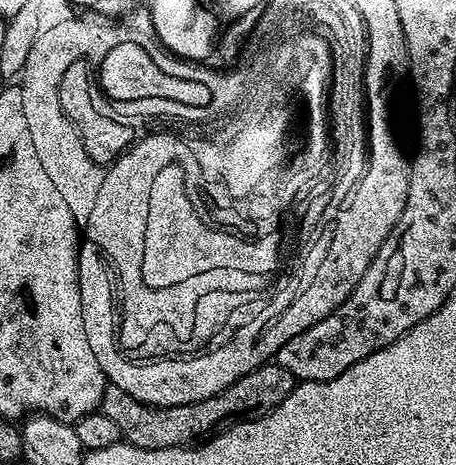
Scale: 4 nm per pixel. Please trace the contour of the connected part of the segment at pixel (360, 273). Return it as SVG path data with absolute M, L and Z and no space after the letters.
M379 129L371 139L371 156L366 156L367 179L363 186L349 197L342 214L339 214L329 231L329 253L323 264L318 265L318 272L302 284L303 287L284 307L277 310L277 321L273 326L261 332L256 339L247 339L247 343L234 343L228 338L223 344L212 346L205 357L198 361L179 363L160 363L159 367L131 367L131 363L123 363L119 355L111 347L111 335L107 335L107 327L103 327L103 315L95 315L99 289L105 289L107 279L104 268L90 257L80 258L78 263L78 289L81 296L81 313L85 326L85 337L89 337L89 346L93 349L93 357L97 357L97 365L103 371L111 371L108 383L117 385L129 393L139 403L148 403L151 407L172 407L173 405L189 405L197 401L205 401L205 397L213 397L221 393L233 381L245 377L262 363L274 360L275 354L297 333L305 333L317 321L329 317L333 309L337 309L353 293L353 289L365 277L369 265L377 257L381 245L389 237L389 233L397 225L401 213L405 209L405 201L409 193L409 177L411 176L411 159L403 156L399 143L387 132Z

